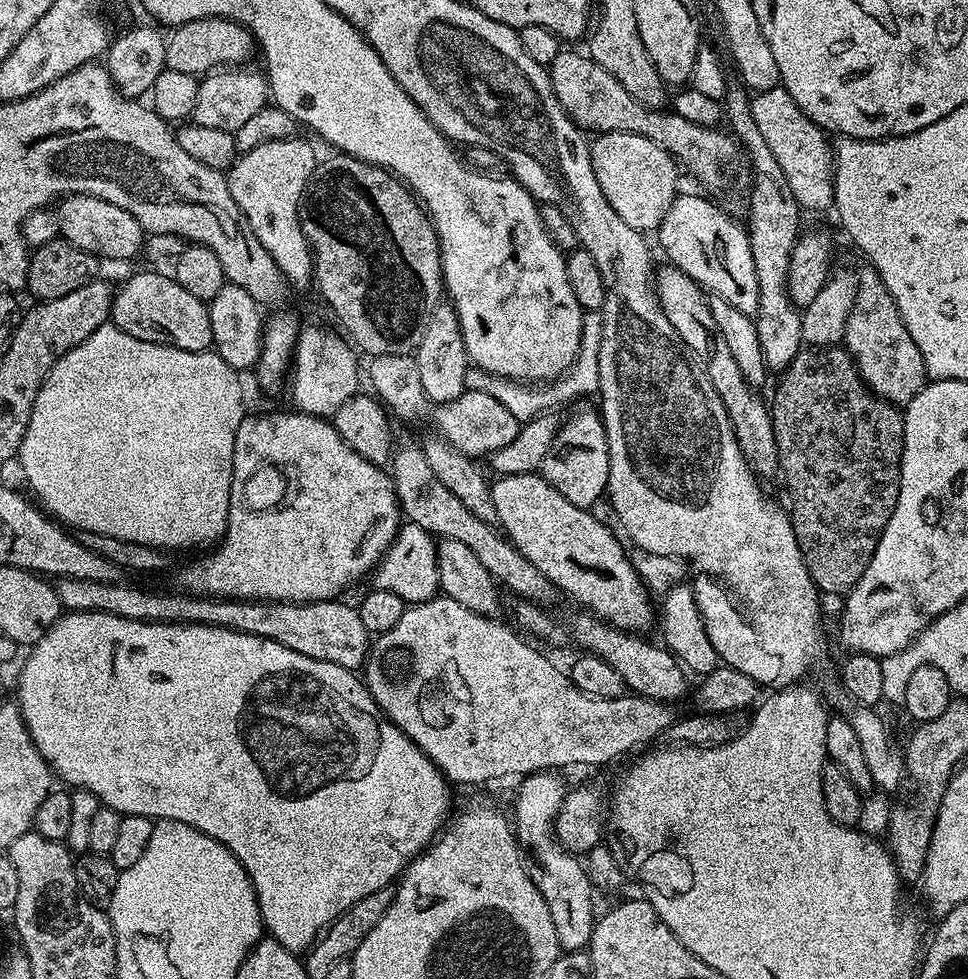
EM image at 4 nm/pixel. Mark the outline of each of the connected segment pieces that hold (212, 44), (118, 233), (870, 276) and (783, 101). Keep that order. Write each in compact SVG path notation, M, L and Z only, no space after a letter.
M221 16L177 24L166 36L167 67L193 74L207 74L225 66L247 65L251 61L248 59L252 55L255 57L257 52L258 45L251 30Z
M66 196L55 205L54 215L60 224L60 236L97 258L132 260L141 255L146 239L144 227L130 210L122 210L122 206L114 206L114 202L93 196Z
M875 270L867 271L859 273L858 298L854 298L854 306L846 322L842 344L848 349L852 360L856 363L856 369L860 372L860 377L864 379L874 395L882 397L883 400L889 400L897 406L906 406L923 390L929 374L922 362L922 350L918 350L914 338L910 338L910 330L906 330L906 322L902 322L902 314L892 295L886 290L880 273Z
M783 86L755 93L750 103L754 123L766 146L770 146L782 174L786 174L786 182L801 209L824 212L828 208L829 211L834 204L834 148L829 133L801 110Z

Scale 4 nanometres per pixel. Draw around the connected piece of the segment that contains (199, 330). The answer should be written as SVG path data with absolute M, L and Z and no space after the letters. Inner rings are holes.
M151 270L136 272L121 288L115 289L112 298L111 323L126 330L142 342L165 344L178 350L206 352L213 347L209 305L182 290L171 275L163 276Z

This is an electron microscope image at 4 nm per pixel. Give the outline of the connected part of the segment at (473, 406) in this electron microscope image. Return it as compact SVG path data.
M466 390L457 400L435 405L434 411L435 431L449 440L459 452L473 458L487 458L494 450L502 450L502 446L507 446L515 438L521 425L513 410L491 391Z

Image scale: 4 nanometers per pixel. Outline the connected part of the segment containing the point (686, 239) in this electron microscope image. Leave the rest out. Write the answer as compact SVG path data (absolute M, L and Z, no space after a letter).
M677 195L670 210L666 210L658 229L660 248L668 255L667 263L685 272L694 283L704 289L705 293L726 298L726 302L730 302L730 306L738 310L755 313L758 306L758 278L754 274L754 258L745 225L741 221L739 224L734 217L727 216L718 205L707 200L707 195L704 196Z

